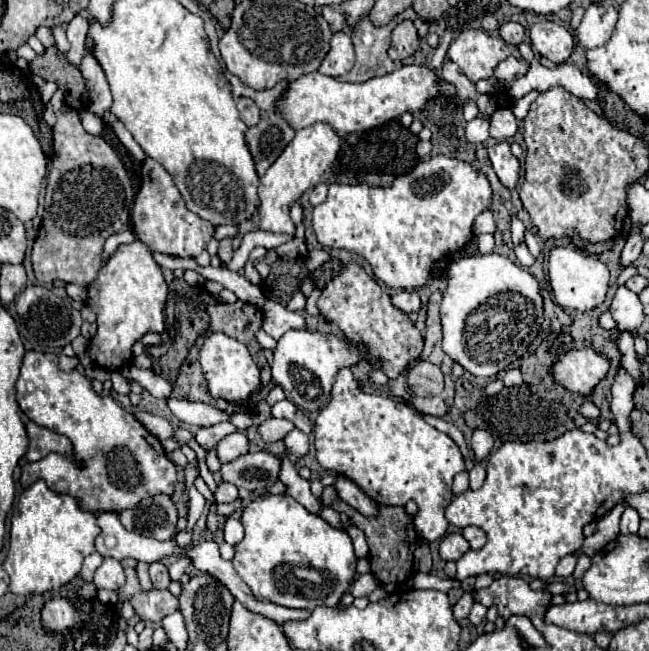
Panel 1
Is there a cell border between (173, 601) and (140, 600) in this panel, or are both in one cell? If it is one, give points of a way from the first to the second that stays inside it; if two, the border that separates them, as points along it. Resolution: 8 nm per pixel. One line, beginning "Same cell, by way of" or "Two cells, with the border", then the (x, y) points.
Same cell, by way of (161, 611)

